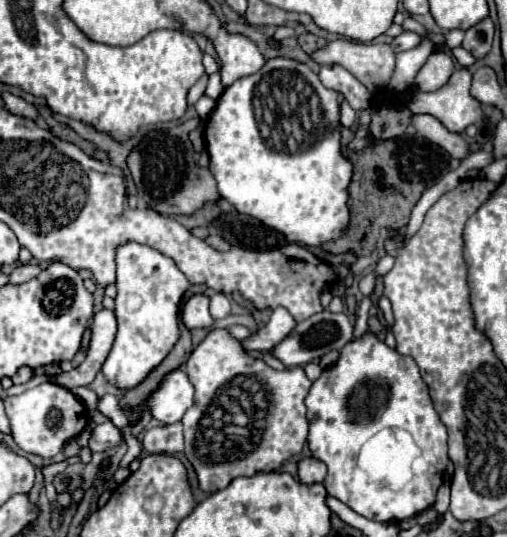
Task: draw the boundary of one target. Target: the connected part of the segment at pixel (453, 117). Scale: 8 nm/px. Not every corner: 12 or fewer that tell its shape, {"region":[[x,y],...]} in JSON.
{"region":[[457,69],[433,93],[413,93],[409,111],[431,113],[455,133],[483,119],[471,73]]}

